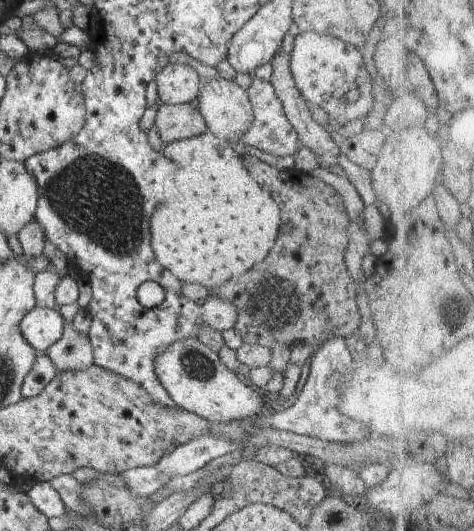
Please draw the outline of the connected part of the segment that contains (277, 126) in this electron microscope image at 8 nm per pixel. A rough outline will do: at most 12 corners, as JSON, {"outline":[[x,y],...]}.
{"outline":[[272,84],[247,90],[254,120],[245,145],[276,156],[302,146]]}

